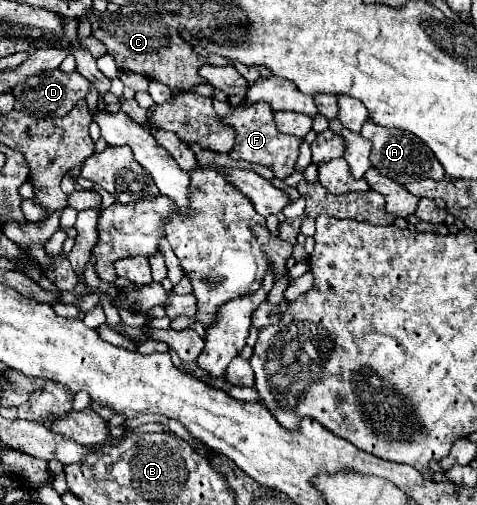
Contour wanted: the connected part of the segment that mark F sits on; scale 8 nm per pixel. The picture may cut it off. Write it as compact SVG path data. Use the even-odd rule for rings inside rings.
M264 102L252 104L252 106L240 104L240 106L236 106L232 116L226 116L222 120L226 124L234 126L234 130L236 130L236 144L230 150L232 158L262 164L262 166L270 168L274 172L274 176L280 180L284 180L286 176L290 176L294 172L300 140L296 136L284 136L282 132L276 130L276 124L272 120L272 108L268 108L268 104L264 104Z

